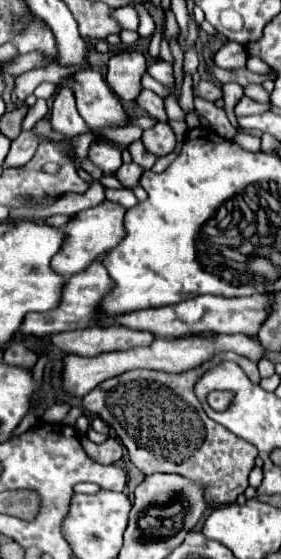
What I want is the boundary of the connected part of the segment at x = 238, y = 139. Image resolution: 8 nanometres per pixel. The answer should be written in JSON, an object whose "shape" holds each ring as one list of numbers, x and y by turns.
{"shape":[[238,132,233,141,251,152,258,152,261,149,261,138,258,136]]}

